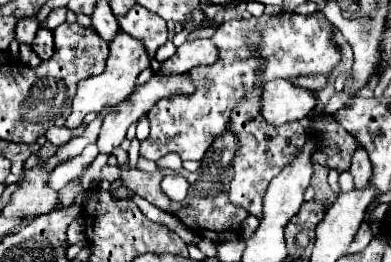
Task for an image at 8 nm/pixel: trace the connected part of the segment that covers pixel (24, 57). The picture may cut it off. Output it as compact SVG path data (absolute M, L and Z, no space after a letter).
M19 43L20 59L23 64L31 67L37 67L42 60L40 57L30 48L29 45Z

